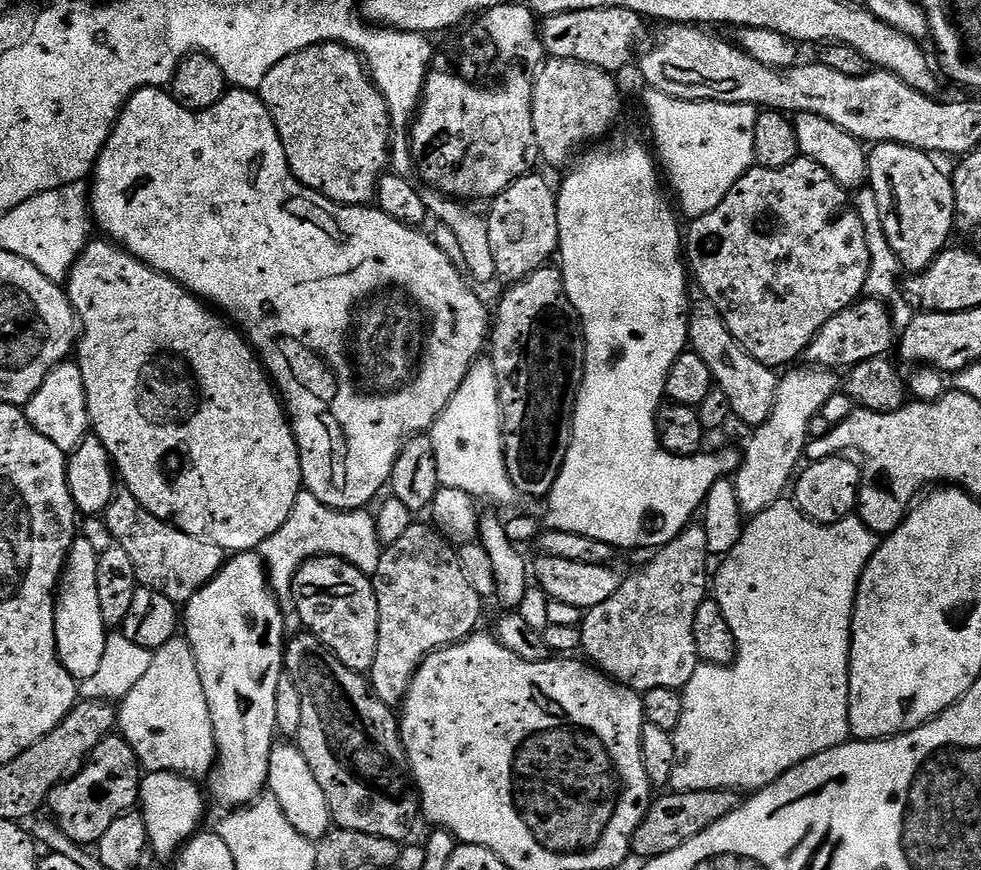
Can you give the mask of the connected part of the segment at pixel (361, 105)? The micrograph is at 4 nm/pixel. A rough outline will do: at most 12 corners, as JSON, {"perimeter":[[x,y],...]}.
{"perimeter":[[361,53],[282,58],[262,98],[297,182],[368,206],[392,119]]}

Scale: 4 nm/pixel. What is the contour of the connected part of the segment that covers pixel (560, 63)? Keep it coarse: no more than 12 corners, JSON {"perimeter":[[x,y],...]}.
{"perimeter":[[548,58],[531,81],[535,144],[556,168],[620,116],[613,73]]}

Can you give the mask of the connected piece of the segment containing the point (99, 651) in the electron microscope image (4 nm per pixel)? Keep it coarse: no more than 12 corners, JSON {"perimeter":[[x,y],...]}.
{"perimeter":[[72,543],[56,593],[56,653],[77,682],[102,666],[110,632],[98,558]]}

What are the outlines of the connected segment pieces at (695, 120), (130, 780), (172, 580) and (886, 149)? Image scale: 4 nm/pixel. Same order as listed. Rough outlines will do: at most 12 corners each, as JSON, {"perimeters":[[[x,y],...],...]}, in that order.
{"perimeters":[[[645,87],[651,143],[683,219],[756,164],[756,105]],[[119,734],[48,796],[75,844],[137,807],[142,769]],[[127,490],[102,514],[137,585],[187,605],[224,549],[154,518]],[[905,144],[867,153],[886,238],[909,273],[958,224],[949,173]]]}

